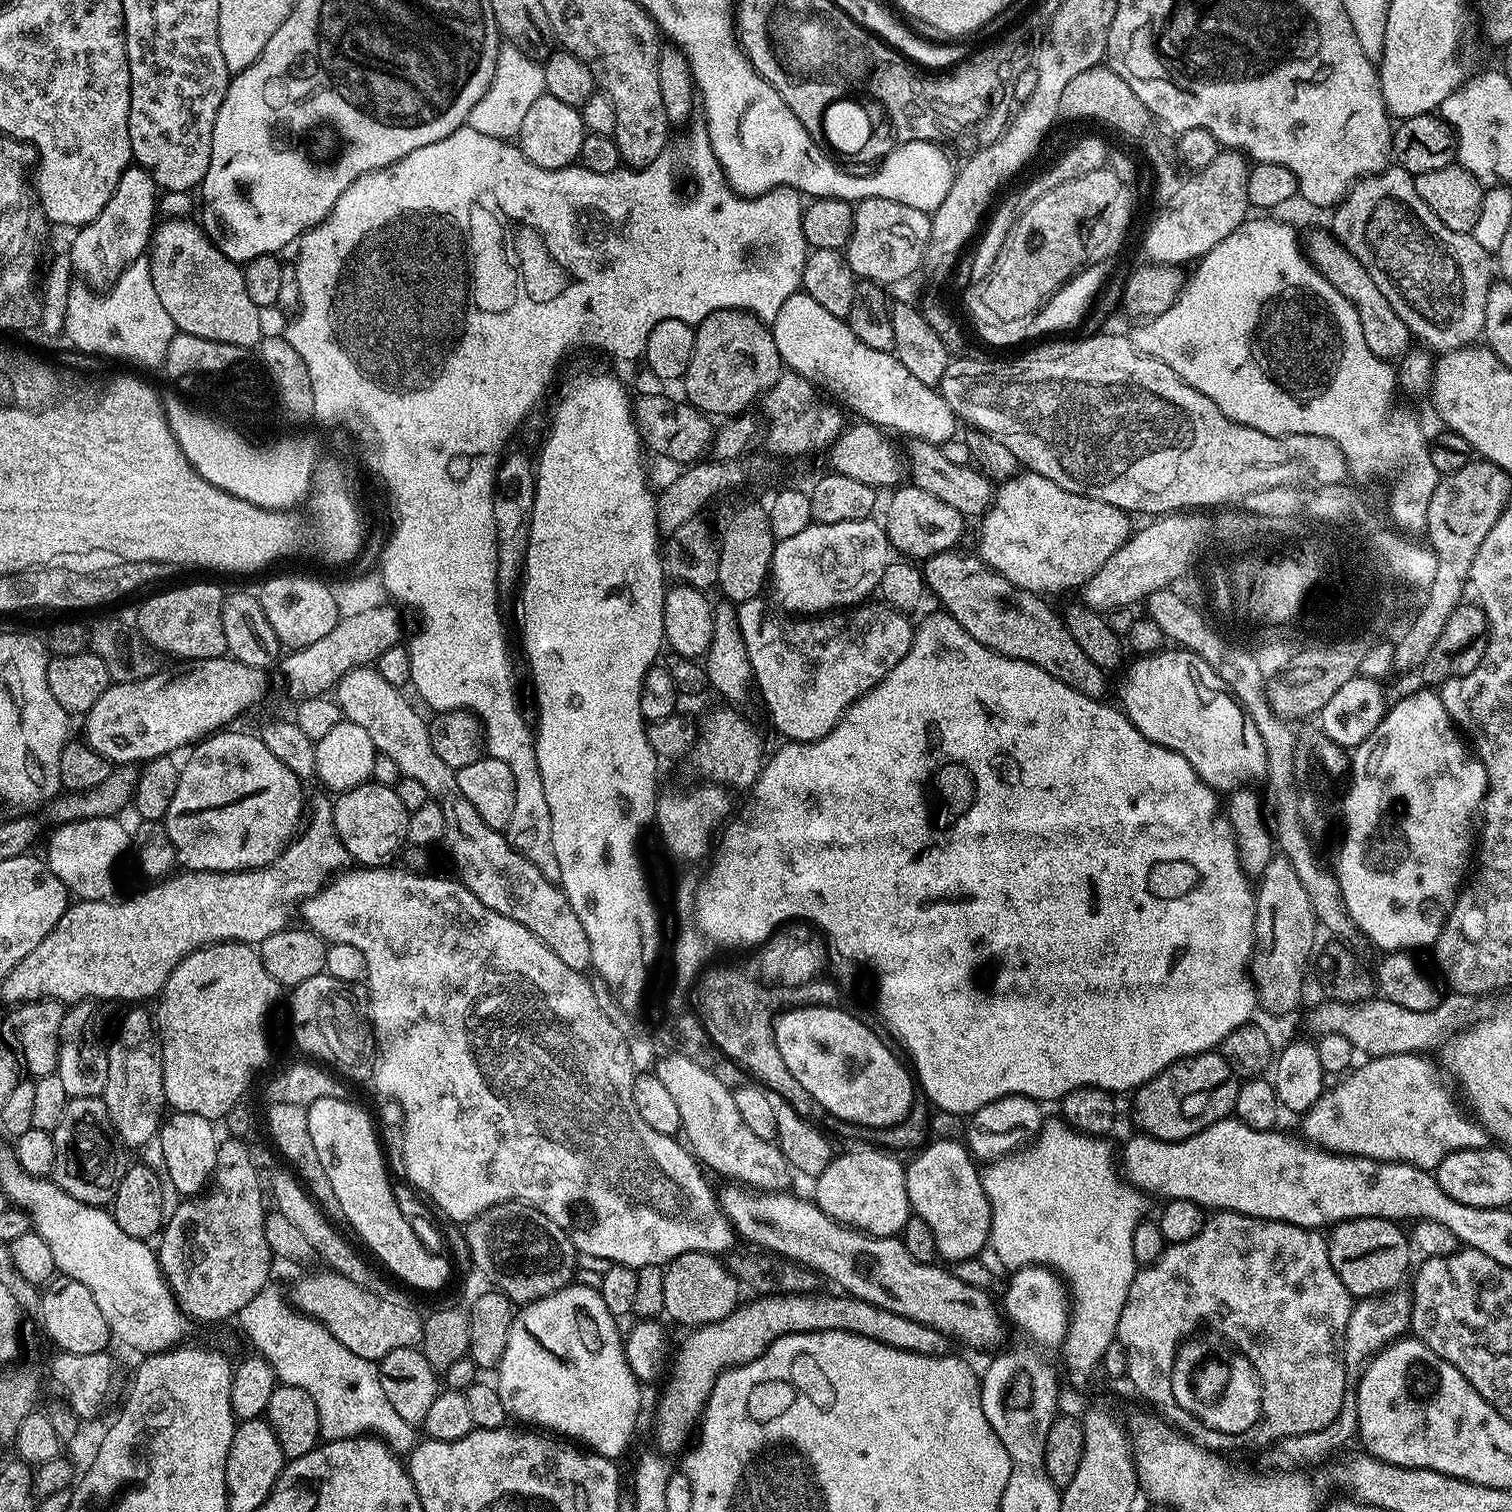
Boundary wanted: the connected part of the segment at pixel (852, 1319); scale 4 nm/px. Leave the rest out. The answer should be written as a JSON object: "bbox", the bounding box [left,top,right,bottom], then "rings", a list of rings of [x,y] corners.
{"bbox":[656,1291,949,1453],"rings":[[[817,1291],[811,1296],[760,1296],[753,1304],[745,1303],[737,1307],[725,1320],[691,1329],[687,1333],[688,1337],[680,1344],[680,1353],[676,1352],[671,1361],[672,1381],[665,1386],[664,1393],[660,1396],[660,1405],[656,1408],[656,1420],[660,1423],[656,1428],[656,1436],[661,1444],[659,1447],[665,1453],[672,1452],[675,1448],[683,1449],[688,1427],[691,1424],[693,1427],[703,1415],[704,1404],[708,1401],[708,1395],[711,1394],[720,1373],[763,1356],[765,1349],[790,1332],[842,1330],[858,1334],[862,1338],[870,1338],[874,1342],[882,1342],[902,1352],[913,1352],[922,1356],[942,1356],[949,1351],[949,1337],[930,1326],[922,1326],[922,1322],[902,1318],[902,1314],[882,1310],[882,1306],[874,1306],[857,1296],[831,1296],[824,1291]]]}

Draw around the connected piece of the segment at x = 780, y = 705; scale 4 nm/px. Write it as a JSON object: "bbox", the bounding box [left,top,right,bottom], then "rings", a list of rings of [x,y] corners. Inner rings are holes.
{"bbox":[736,598,914,744],"rings":[[[764,598],[739,601],[736,618],[742,642],[746,644],[746,654],[750,654],[752,678],[758,696],[760,692],[768,707],[773,726],[784,735],[785,741],[809,744],[830,734],[847,708],[881,684],[886,674],[890,674],[890,670],[894,670],[894,666],[906,658],[914,635],[914,624],[908,621],[911,619],[883,602],[868,603],[872,602],[861,602],[811,618],[793,618],[777,610],[771,603],[768,605]]]}

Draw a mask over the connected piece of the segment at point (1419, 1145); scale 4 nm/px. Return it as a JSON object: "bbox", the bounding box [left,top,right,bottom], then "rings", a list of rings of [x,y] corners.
{"bbox":[1302,1053,1490,1170],"rings":[[[1396,1053],[1390,1054],[1389,1056],[1373,1056],[1365,1059],[1365,1064],[1358,1068],[1353,1067],[1351,1071],[1347,1073],[1346,1078],[1341,1084],[1336,1084],[1329,1087],[1321,1096],[1318,1098],[1318,1102],[1314,1102],[1314,1106],[1309,1108],[1307,1112],[1303,1113],[1302,1120],[1304,1120],[1304,1132],[1303,1135],[1307,1137],[1309,1141],[1315,1142],[1319,1147],[1327,1148],[1330,1152],[1337,1154],[1347,1154],[1350,1156],[1365,1156],[1371,1160],[1387,1160],[1389,1162],[1407,1162],[1418,1166],[1419,1168],[1426,1168],[1429,1170],[1435,1170],[1438,1165],[1442,1162],[1442,1158],[1446,1158],[1452,1152],[1458,1150],[1470,1150],[1471,1148],[1482,1148],[1489,1143],[1490,1137],[1480,1122],[1475,1119],[1473,1121],[1466,1113],[1460,1109],[1458,1101],[1452,1097],[1450,1089],[1444,1085],[1444,1080],[1440,1077],[1440,1072],[1435,1068],[1434,1065],[1428,1061],[1429,1057],[1424,1054],[1414,1053]]]}

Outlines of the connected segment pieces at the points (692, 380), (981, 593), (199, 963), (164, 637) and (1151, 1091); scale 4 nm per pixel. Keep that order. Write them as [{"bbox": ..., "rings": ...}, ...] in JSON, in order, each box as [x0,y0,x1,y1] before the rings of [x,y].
[{"bbox":[682,308,782,418],"rings":[[[723,308],[714,314],[710,314],[702,321],[701,324],[695,325],[696,337],[694,338],[694,354],[690,358],[690,366],[686,370],[686,374],[682,377],[682,385],[684,384],[683,399],[691,404],[693,408],[697,408],[699,412],[707,414],[709,417],[731,418],[747,413],[752,403],[759,401],[767,392],[772,389],[780,380],[782,375],[782,361],[779,356],[778,347],[775,346],[769,327],[750,312],[741,312],[739,308]]]},{"bbox":[922,551,1105,697],"rings":[[[960,551],[940,552],[922,564],[927,591],[940,599],[944,607],[941,609],[953,616],[970,638],[982,642],[982,646],[1017,662],[1038,666],[1082,694],[1103,697],[1105,669],[1090,662],[1086,650],[1070,638],[1061,613],[1057,609],[1055,612],[1043,595],[1014,587],[1002,573],[989,568],[979,555],[967,556]]]},{"bbox":[158,942,282,1122],"rings":[[[225,942],[223,944],[209,944],[207,948],[197,948],[172,971],[170,978],[164,984],[164,991],[158,997],[158,1003],[160,1003],[158,1035],[162,1046],[162,1062],[164,1063],[164,1098],[169,1109],[201,1115],[202,1118],[210,1121],[220,1122],[223,1121],[231,1107],[245,1099],[243,1097],[244,1091],[247,1090],[252,1075],[268,1060],[268,1032],[264,1029],[264,1023],[267,1022],[268,1011],[271,1010],[272,1003],[279,998],[280,992],[282,993],[281,985],[277,984],[274,978],[270,978],[266,966],[262,966],[259,951],[250,944]]]},{"bbox":[135,584,228,662],"rings":[[[184,584],[181,588],[168,588],[149,600],[140,604],[136,612],[135,627],[141,636],[148,640],[163,653],[168,652],[199,662],[202,660],[213,660],[228,652],[226,642],[226,630],[222,630],[222,602],[226,595],[225,589],[220,589],[216,584]]]},{"bbox":[1132,1050,1241,1140],"rings":[[[1213,1050],[1211,1052],[1199,1052],[1197,1056],[1187,1056],[1185,1060],[1174,1062],[1168,1068],[1161,1070],[1157,1076],[1147,1080],[1143,1086],[1135,1089],[1134,1097],[1136,1096],[1136,1101],[1132,1104],[1132,1116],[1136,1119],[1137,1126],[1140,1127],[1137,1129],[1139,1129],[1139,1131],[1145,1136],[1153,1136],[1159,1140],[1185,1140],[1194,1134],[1198,1134],[1202,1130],[1206,1130],[1206,1126],[1210,1126],[1214,1122],[1229,1119],[1229,1117],[1233,1115],[1236,1107],[1236,1099],[1238,1098],[1238,1090],[1240,1089],[1240,1086],[1241,1081],[1237,1077],[1236,1071],[1229,1066],[1226,1062],[1226,1058],[1219,1051]]]}]

